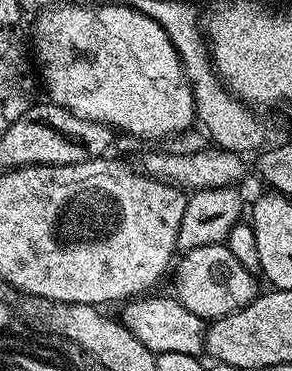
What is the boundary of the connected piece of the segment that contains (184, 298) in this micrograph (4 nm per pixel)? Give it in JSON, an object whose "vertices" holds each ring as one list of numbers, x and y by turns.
{"vertices":[[225,244,193,248,186,251,182,257,173,266,173,274,175,270,173,294,181,304,185,304,185,308,189,308,189,312,193,312,197,317,204,320,224,318,245,308,256,298,256,275,241,268,237,256,233,256,233,252,229,252]]}

